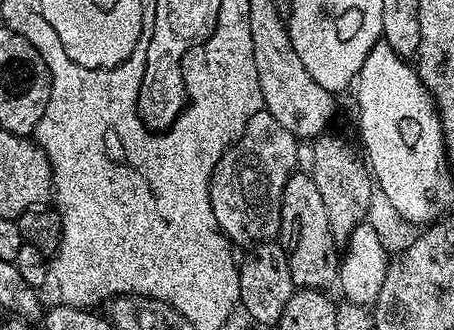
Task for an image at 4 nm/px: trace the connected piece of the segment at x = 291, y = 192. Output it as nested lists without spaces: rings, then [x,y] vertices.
[[[297,169],[285,181],[285,189],[281,193],[281,246],[287,253],[289,273],[293,277],[296,288],[308,291],[327,291],[334,288],[339,281],[340,248],[333,241],[333,233],[329,230],[329,216],[325,213],[325,205],[313,177],[303,169]]]

